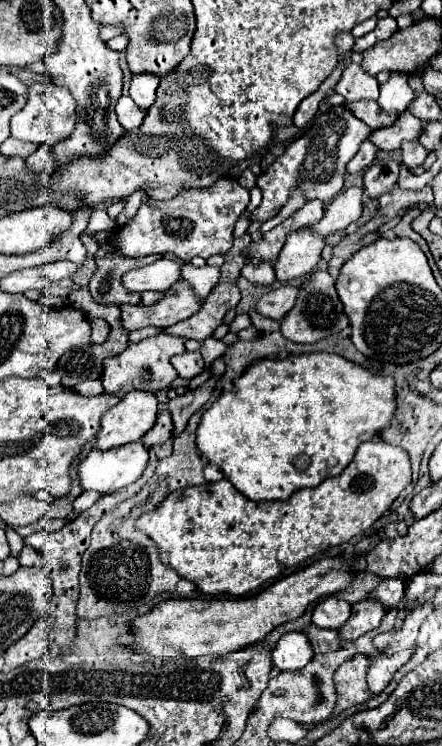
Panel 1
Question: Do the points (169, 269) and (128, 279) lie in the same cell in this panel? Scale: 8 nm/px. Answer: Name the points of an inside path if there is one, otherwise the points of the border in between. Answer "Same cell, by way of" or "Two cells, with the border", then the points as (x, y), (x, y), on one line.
Same cell, by way of (148, 276)

